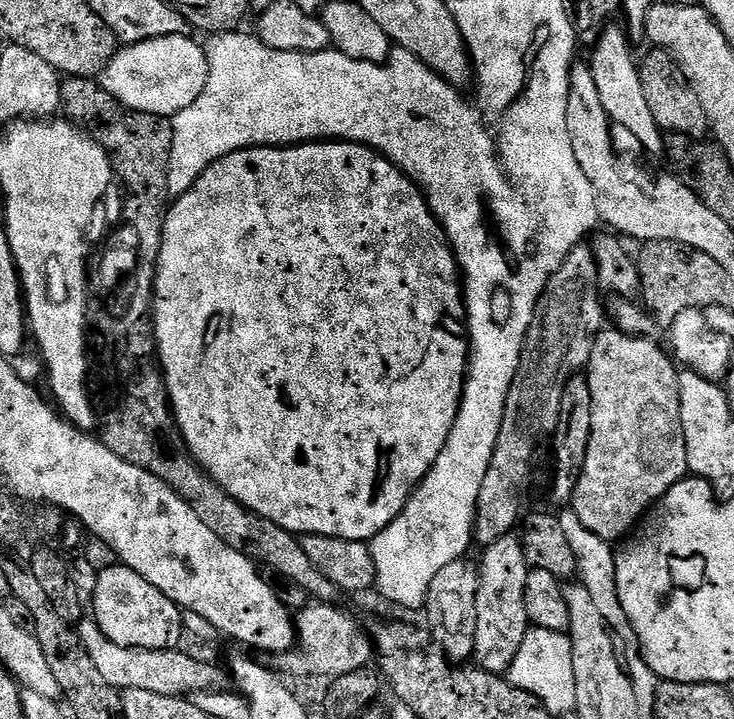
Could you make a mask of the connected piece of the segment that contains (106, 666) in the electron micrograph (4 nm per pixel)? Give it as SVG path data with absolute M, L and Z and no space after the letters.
M95 618L80 621L78 631L82 646L86 646L86 654L90 654L90 659L94 661L94 667L102 673L102 678L106 678L110 686L120 689L121 693L126 690L150 690L154 694L185 697L194 692L223 692L229 683L230 676L224 668L223 672L218 665L207 664L188 652L175 652L175 647L142 650L135 646L110 642Z

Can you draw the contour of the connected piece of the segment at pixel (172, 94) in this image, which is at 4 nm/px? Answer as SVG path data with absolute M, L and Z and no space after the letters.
M191 35L163 36L121 47L100 73L100 85L128 108L171 118L198 102L206 90L208 54L192 39Z

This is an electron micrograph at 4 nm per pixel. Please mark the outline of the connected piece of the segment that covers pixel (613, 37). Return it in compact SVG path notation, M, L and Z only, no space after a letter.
M605 27L603 34L590 48L590 67L594 82L598 86L598 94L602 98L602 106L606 106L609 121L613 125L621 124L650 155L663 157L666 152L666 140L654 122L654 114L650 114L646 94L642 94L638 60L637 57L632 57L632 48L628 45L630 37L623 27L612 27Z

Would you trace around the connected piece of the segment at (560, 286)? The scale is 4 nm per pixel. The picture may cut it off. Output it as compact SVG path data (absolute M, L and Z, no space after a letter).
M581 242L572 249L572 253L544 287L544 293L536 304L536 313L530 322L530 330L524 339L522 358L514 374L514 382L510 382L510 394L506 394L506 410L502 414L498 442L494 446L486 478L482 478L482 490L478 494L472 523L472 539L477 545L480 544L481 549L494 546L498 538L513 535L521 523L522 511L520 512L520 500L516 497L516 492L522 491L532 476L532 463L536 460L536 447L539 446L540 439L543 436L544 439L551 437L558 426L558 409L562 406L562 390L566 390L566 382L570 382L587 365L594 350L594 342L605 327L606 310L602 304L600 306L600 296L602 297L602 289L596 255L587 243Z

